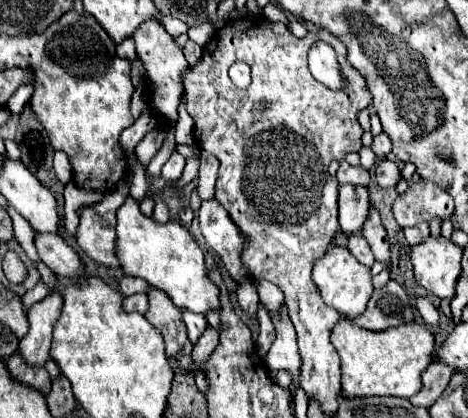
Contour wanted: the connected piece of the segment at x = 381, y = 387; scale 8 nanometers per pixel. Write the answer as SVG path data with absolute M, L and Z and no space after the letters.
M339 321L331 335L333 345L341 357L341 391L345 397L369 397L369 395L393 395L409 399L421 387L421 373L429 367L435 349L435 337L425 323L403 323L389 327L387 331L367 331L363 327Z

